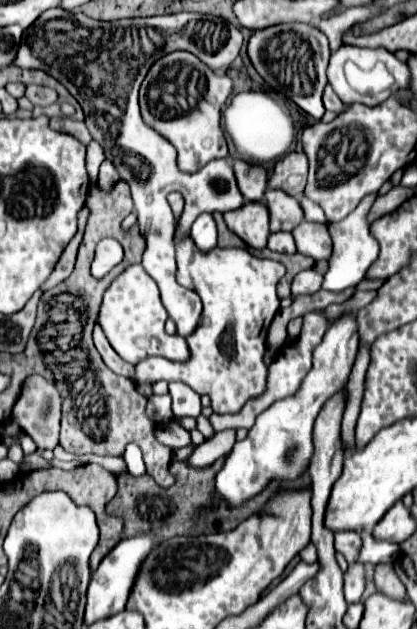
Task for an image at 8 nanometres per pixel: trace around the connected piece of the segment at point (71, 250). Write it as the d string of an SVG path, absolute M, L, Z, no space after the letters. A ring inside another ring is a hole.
M78 232L78 234L72 238L72 242L66 246L66 250L64 250L64 254L60 256L60 260L58 260L58 264L56 264L56 268L54 268L54 272L50 274L48 282L44 284L44 290L46 290L46 288L52 288L52 286L58 286L60 282L64 282L64 280L70 276L70 272L74 270L74 262L76 262L78 246L80 246L80 242L82 242L82 234L84 234L84 232Z

